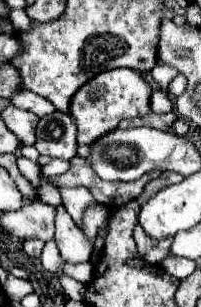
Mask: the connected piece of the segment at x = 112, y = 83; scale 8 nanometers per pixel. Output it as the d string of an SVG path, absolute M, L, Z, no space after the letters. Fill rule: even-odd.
M131 68L107 70L91 78L89 82L85 82L79 88L79 92L75 92L69 104L69 112L73 114L75 124L77 124L77 144L91 146L101 136L113 132L113 128L117 128L121 120L149 114L151 112L151 92L153 88L145 82L141 72L131 70Z

